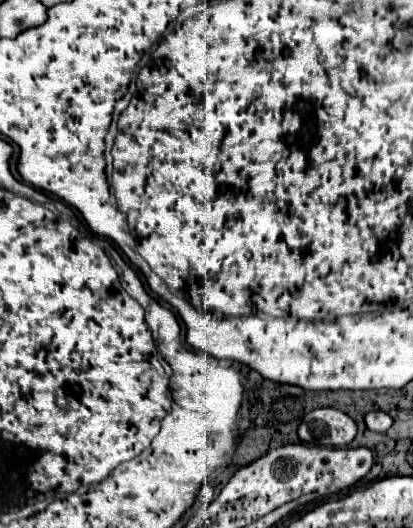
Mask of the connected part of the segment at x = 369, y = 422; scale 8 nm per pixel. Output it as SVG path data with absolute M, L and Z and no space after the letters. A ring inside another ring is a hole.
M368 412L364 416L366 420L366 426L372 430L372 432L386 432L390 426L392 426L392 418L386 414L386 412Z

